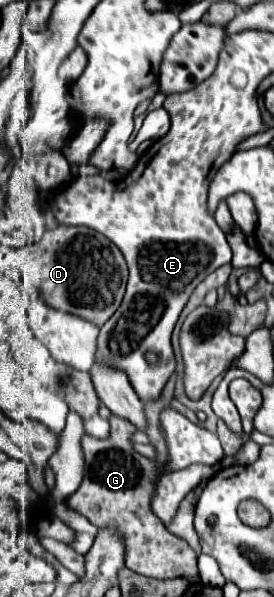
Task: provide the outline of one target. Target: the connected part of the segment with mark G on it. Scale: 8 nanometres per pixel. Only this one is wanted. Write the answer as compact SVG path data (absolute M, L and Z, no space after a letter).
M111 414L111 436L107 440L97 440L91 436L81 438L81 448L85 454L85 474L83 482L73 492L73 496L66 499L66 503L89 518L95 526L115 526L125 534L127 556L125 564L129 570L155 578L155 580L169 580L169 578L183 578L197 574L197 556L189 548L189 544L175 534L171 534L161 520L151 512L149 500L153 494L153 482L163 472L155 466L153 460L143 458L131 446L131 434L135 426Z

